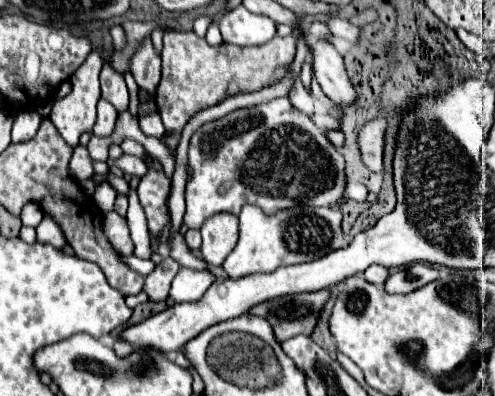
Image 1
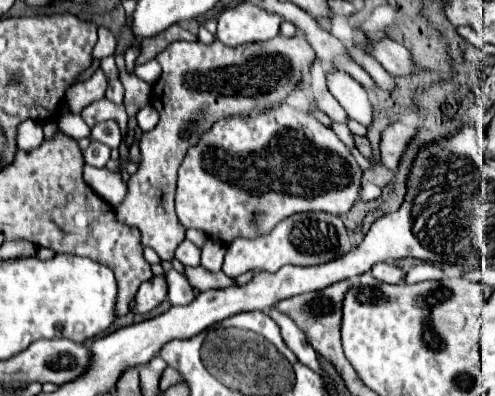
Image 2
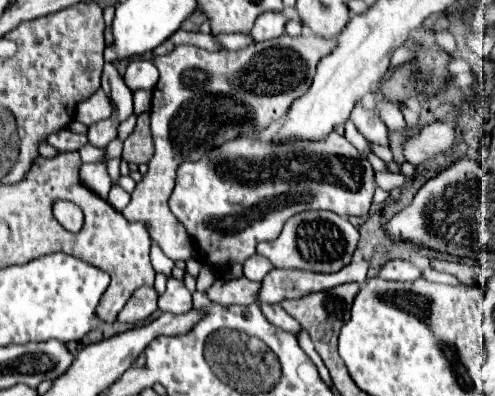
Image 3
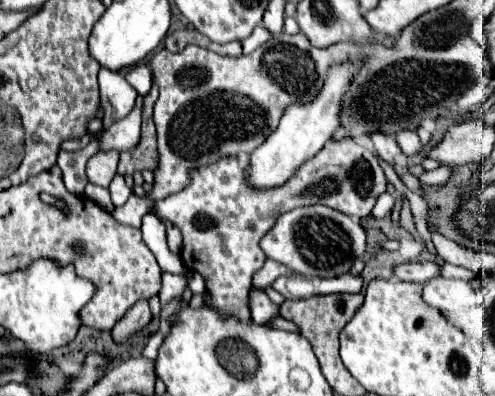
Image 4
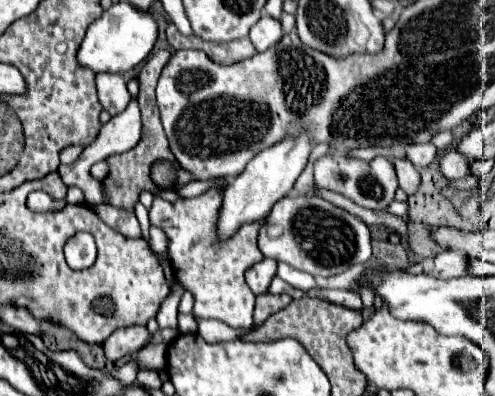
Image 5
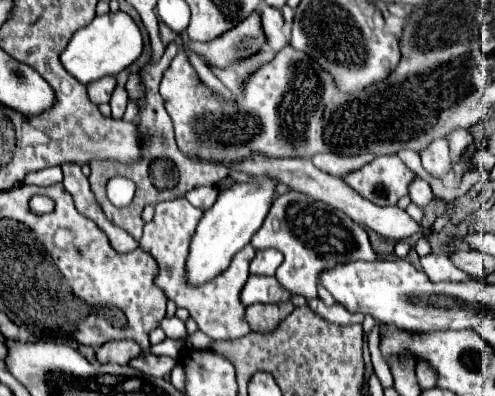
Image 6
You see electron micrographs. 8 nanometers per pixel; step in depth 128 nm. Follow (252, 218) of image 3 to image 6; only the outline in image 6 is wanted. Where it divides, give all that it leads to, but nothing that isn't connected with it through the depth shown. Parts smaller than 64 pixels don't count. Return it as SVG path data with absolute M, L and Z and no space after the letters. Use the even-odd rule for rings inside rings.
M396 154L376 156L364 168L344 176L348 186L376 206L396 206L402 196L408 196L414 180L416 174ZM178 198L170 202L160 202L154 206L154 220L144 224L144 234L140 238L140 248L148 252L156 264L158 274L154 278L154 284L166 294L168 300L172 300L176 306L182 306L190 310L190 316L196 320L198 328L210 336L212 340L236 340L244 338L252 332L248 322L244 320L244 306L240 304L240 288L246 284L248 278L248 266L254 256L254 248L248 244L242 248L230 262L230 268L210 280L208 284L202 284L200 288L188 288L184 276L186 276L186 256L188 256L188 244L190 238L202 218L202 210L194 208L188 200Z

